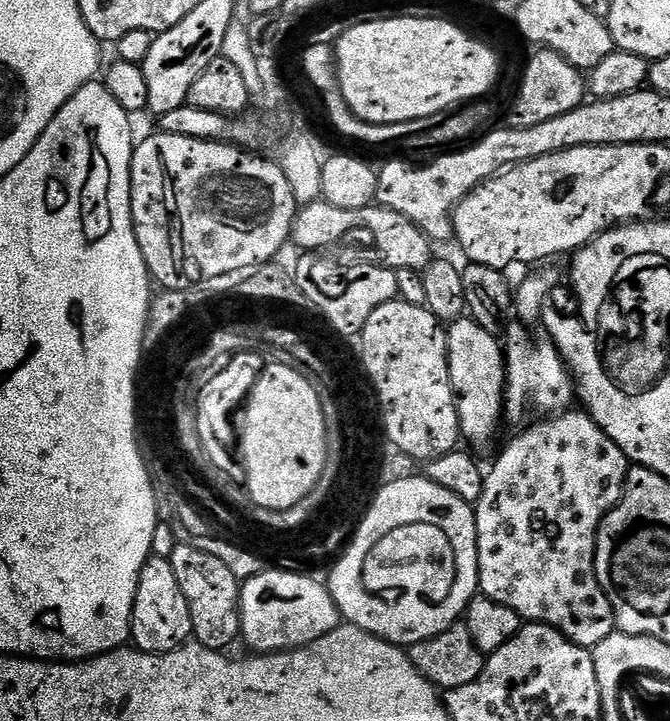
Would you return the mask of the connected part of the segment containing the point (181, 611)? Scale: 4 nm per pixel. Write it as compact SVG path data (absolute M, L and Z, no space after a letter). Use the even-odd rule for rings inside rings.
M149 556L138 578L132 611L131 643L138 652L161 656L173 652L192 639L190 606L186 606L186 594L182 594L182 586L178 586L178 578L174 578L172 561L163 560L161 556Z

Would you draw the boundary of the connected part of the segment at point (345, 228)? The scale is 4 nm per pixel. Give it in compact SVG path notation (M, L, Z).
M319 198L301 207L292 223L291 241L306 252L324 250L327 244L336 244L343 236L356 232L356 240L361 244L359 259L366 264L380 264L383 268L401 270L409 268L413 274L423 272L424 267L434 259L433 241L419 228L414 227L406 217L389 208L369 206L360 210L342 210Z

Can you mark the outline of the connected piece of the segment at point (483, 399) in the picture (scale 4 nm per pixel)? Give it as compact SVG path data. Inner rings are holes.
M470 318L451 321L446 331L448 333L450 382L456 395L460 435L465 441L469 440L473 444L471 445L473 449L484 448L495 438L496 431L500 428L500 420L502 424L505 419L504 349L497 333L482 330L482 326L478 326L478 322Z

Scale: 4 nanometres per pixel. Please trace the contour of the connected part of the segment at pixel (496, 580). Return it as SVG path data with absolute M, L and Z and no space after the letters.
M569 410L544 418L541 424L532 424L525 432L520 432L504 448L504 453L496 460L496 465L487 469L484 477L482 498L474 506L476 513L476 537L478 538L478 566L480 567L479 591L502 606L510 606L520 615L521 621L545 624L558 630L570 642L589 650L607 640L616 628L616 619L610 602L596 577L596 535L604 515L615 506L624 492L624 479L628 476L630 461L623 450L604 433L583 410Z

